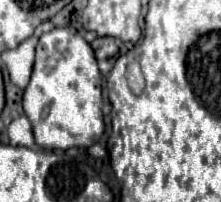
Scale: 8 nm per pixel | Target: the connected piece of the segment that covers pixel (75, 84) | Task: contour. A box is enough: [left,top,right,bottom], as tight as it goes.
[23,27,103,149]

